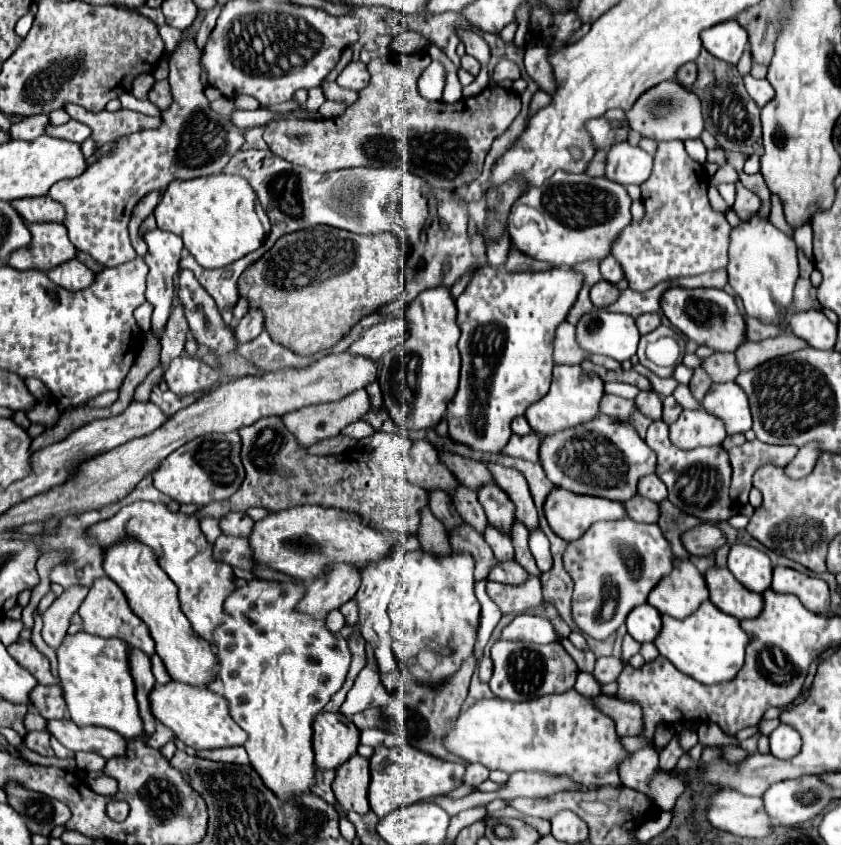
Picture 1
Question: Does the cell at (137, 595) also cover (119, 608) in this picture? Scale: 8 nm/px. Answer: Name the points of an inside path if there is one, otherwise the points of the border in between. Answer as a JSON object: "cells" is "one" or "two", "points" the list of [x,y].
{"cells":"two","points":[[107,577],[110,577],[118,584],[122,592],[124,592],[124,596],[128,599],[134,614],[148,626],[148,630],[155,642],[155,653]]}

